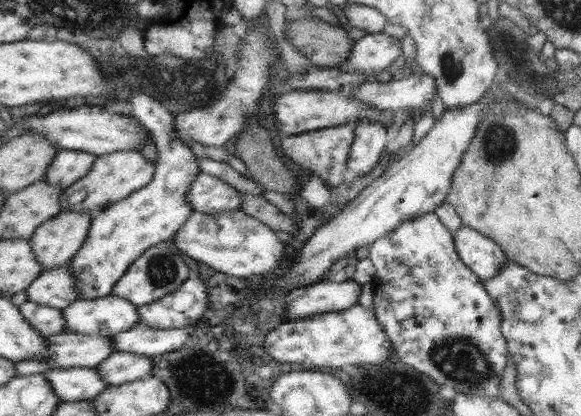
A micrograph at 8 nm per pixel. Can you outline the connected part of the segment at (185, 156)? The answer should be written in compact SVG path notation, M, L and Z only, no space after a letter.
M129 85L129 88L133 106L130 116L143 124L157 146L156 172L149 184L93 214L89 235L69 264L77 279L77 293L81 299L96 299L111 294L117 280L127 272L134 260L145 250L173 239L186 224L185 220L193 214L187 190L191 182L202 174L198 158L178 138L174 112L135 85Z

